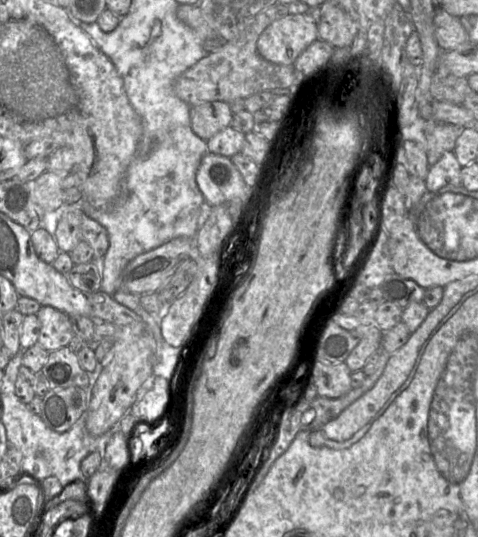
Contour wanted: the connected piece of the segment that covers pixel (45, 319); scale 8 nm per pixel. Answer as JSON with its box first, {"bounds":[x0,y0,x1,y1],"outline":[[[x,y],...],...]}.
{"bounds":[36,306,75,352],"outline":[[[41,306],[36,316],[41,324],[38,344],[48,352],[68,346],[75,333],[67,314],[52,306]]]}

